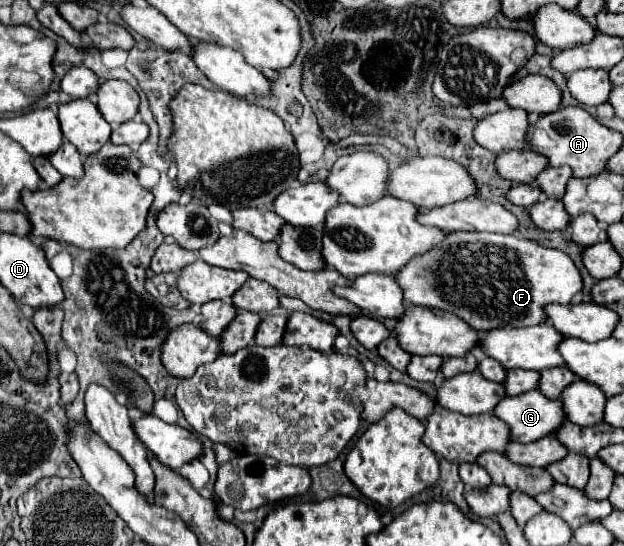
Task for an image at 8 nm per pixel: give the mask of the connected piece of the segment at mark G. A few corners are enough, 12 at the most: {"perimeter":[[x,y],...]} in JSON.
{"perimeter":[[537,389],[503,397],[493,415],[509,439],[537,441],[565,421]]}

